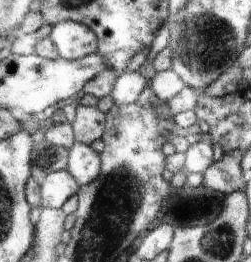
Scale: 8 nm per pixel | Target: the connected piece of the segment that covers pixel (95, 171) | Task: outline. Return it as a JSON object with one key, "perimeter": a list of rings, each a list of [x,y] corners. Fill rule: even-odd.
{"perimeter":[[[76,141],[71,149],[69,170],[77,178],[80,186],[95,182],[101,176],[102,168],[102,153],[97,152],[91,144]]]}

